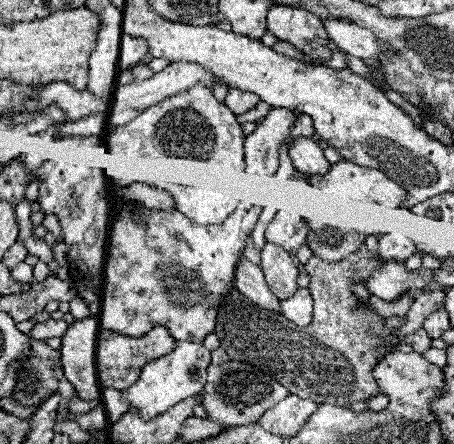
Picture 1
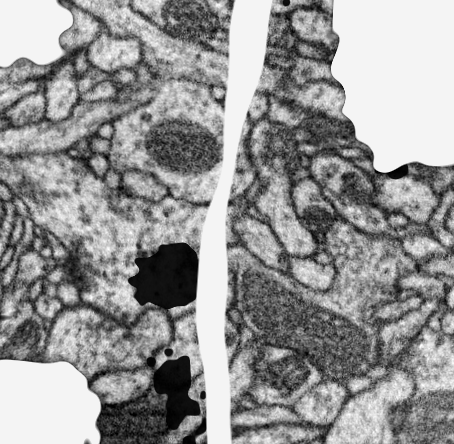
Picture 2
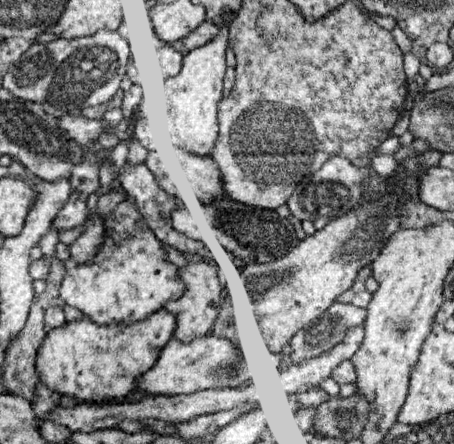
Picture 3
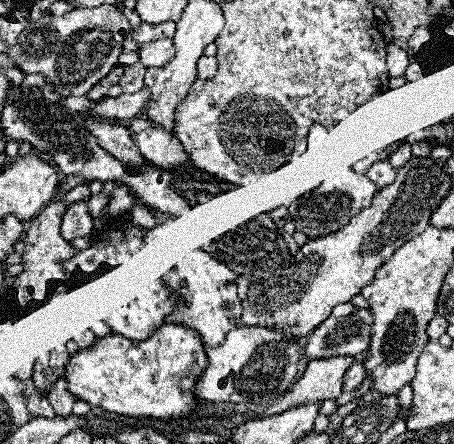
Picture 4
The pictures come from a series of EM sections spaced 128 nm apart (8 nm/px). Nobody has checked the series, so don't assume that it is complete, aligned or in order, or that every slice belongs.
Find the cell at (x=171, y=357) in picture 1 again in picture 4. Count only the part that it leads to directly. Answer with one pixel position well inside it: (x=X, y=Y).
(x=206, y=291)

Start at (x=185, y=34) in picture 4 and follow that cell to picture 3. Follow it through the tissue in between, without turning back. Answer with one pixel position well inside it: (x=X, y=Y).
(x=186, y=114)

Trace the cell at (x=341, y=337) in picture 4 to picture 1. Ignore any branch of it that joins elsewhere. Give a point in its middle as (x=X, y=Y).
(x=238, y=393)

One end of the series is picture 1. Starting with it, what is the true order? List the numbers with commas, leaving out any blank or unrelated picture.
1, 2, 3, 4

